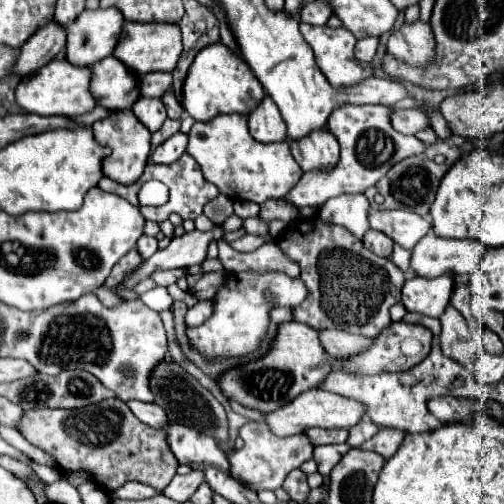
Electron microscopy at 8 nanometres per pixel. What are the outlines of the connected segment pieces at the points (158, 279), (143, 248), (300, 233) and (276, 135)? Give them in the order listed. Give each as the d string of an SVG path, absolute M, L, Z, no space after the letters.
M167 269L167 271L155 271L153 275L149 275L149 279L155 281L155 285L159 287L167 287L171 283L175 283L179 277L187 277L183 269Z
M141 235L139 241L137 241L137 251L143 259L149 259L155 251L157 251L157 239L155 237L147 237L147 235Z
M319 217L297 219L289 225L287 233L283 233L277 239L277 245L287 257L295 259L301 265L301 279L307 287L305 301L293 309L295 321L311 325L317 331L343 329L343 331L351 331L351 333L359 333L367 337L377 337L379 331L391 325L389 307L399 301L405 275L389 259L377 257L375 253L365 249L363 243L357 241L347 229L337 225L323 225L319 223Z
M265 97L259 107L249 115L249 133L255 141L275 143L287 139L287 129L279 109L275 107L271 97Z

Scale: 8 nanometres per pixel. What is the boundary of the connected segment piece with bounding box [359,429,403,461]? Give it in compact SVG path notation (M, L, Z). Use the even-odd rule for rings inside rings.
M381 429L373 439L365 441L359 449L367 449L367 451L375 451L379 455L383 455L383 459L391 459L397 449L403 443L403 431L399 429Z

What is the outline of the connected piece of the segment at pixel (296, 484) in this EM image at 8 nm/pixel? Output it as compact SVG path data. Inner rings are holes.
M295 469L295 471L291 471L289 475L287 475L287 479L283 481L283 485L281 485L287 493L289 493L289 497L293 499L293 501L297 501L297 503L305 503L305 499L307 499L307 495L309 495L309 485L307 485L307 475L301 471L301 469Z

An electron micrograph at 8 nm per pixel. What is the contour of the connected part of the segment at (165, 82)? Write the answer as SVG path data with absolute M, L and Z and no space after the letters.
M155 71L151 75L143 75L141 77L141 95L147 95L147 97L163 97L171 89L171 83L173 83L171 73Z

